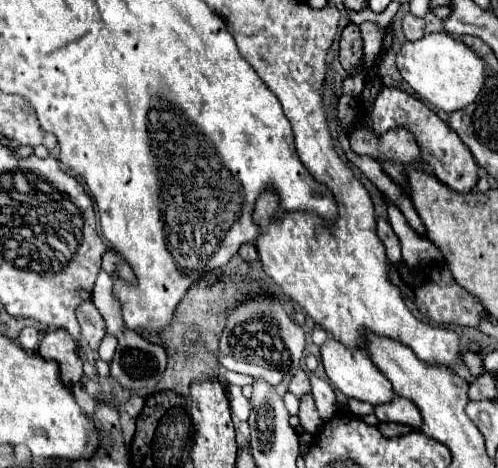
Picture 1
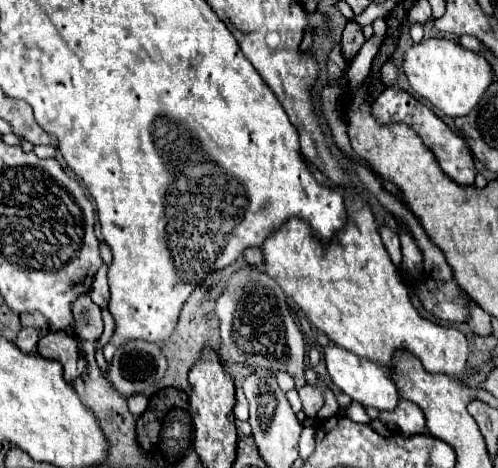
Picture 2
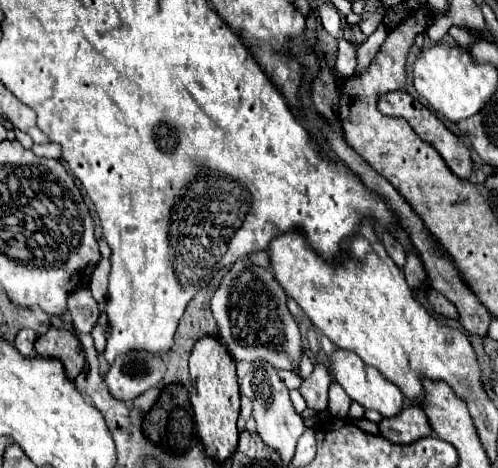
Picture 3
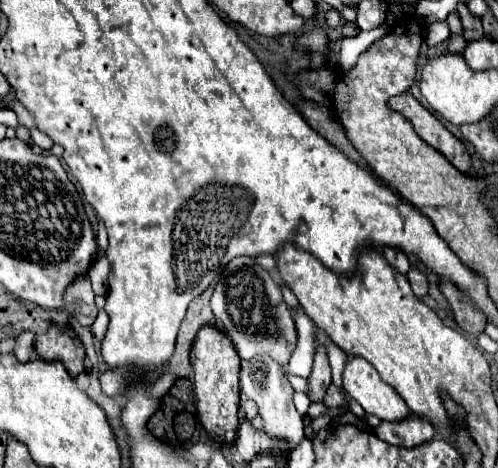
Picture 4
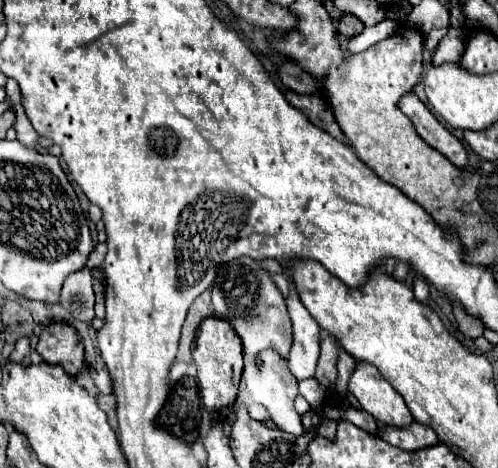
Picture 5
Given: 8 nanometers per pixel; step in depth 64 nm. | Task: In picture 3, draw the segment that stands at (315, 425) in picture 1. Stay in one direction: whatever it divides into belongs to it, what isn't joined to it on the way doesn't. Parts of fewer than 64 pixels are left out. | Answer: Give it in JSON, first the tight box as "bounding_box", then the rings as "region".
{"bounding_box":[300,364,330,412],"region":[[[316,364],[312,376],[302,380],[302,386],[300,386],[300,394],[306,400],[308,408],[316,412],[322,412],[328,408],[328,386],[330,386],[330,374],[326,366]]]}

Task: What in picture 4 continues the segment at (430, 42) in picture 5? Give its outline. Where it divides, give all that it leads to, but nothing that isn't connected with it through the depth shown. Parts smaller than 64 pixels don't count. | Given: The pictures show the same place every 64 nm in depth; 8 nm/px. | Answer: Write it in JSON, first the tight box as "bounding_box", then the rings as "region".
{"bounding_box":[426,22,448,46],"region":[[[446,22],[430,24],[428,32],[426,32],[426,44],[434,46],[434,44],[440,44],[444,40],[448,40],[448,24]]]}

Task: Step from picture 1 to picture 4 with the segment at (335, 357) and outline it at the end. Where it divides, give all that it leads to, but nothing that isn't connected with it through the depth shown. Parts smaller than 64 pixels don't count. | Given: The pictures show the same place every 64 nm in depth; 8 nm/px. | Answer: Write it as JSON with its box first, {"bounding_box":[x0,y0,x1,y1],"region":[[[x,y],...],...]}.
{"bounding_box":[342,356,410,420],"region":[[[348,356],[342,372],[342,388],[350,398],[360,402],[366,414],[374,414],[380,420],[400,420],[410,412],[402,396],[364,358]]]}

